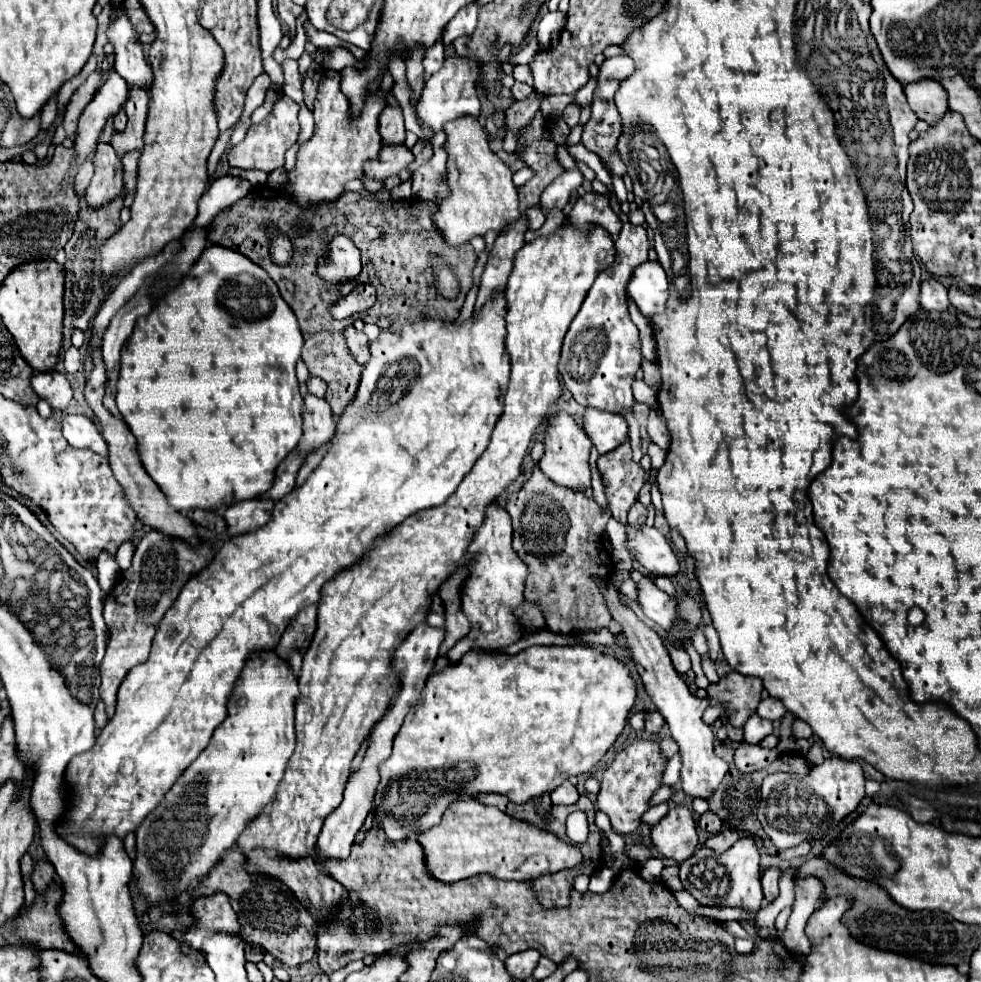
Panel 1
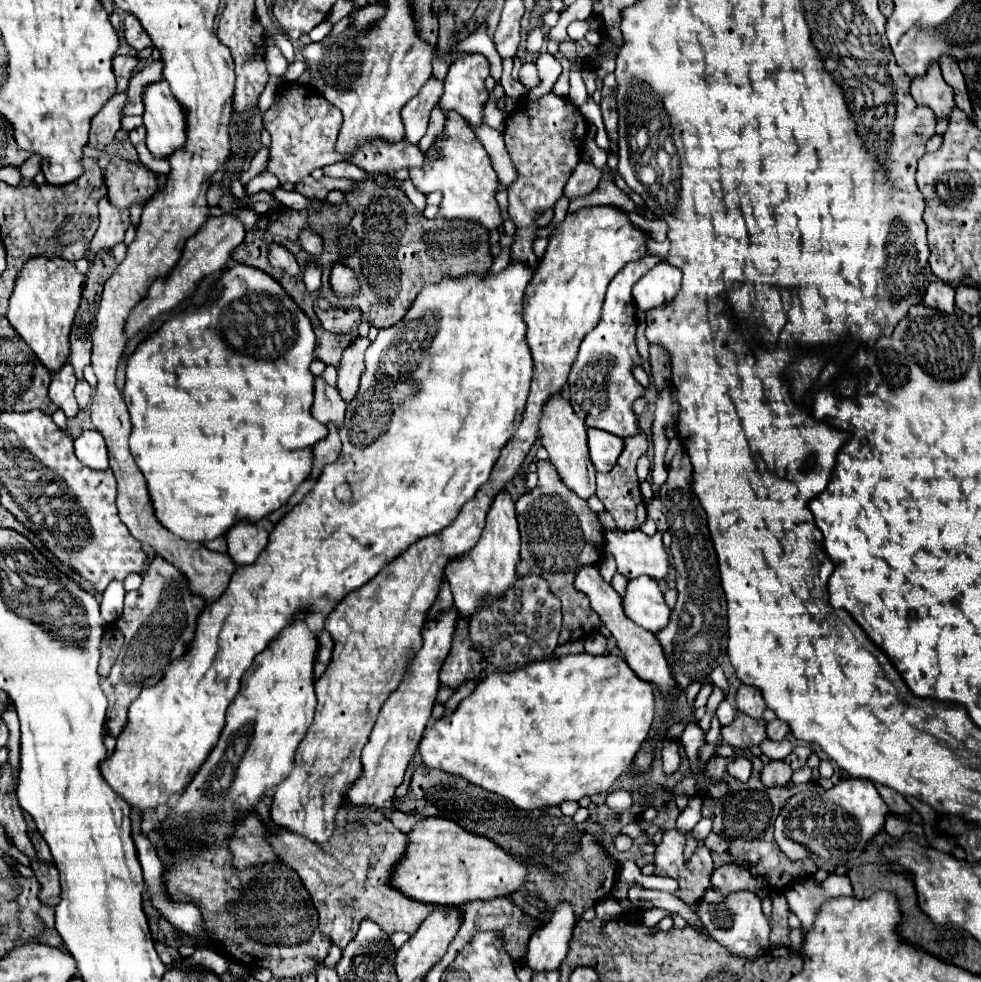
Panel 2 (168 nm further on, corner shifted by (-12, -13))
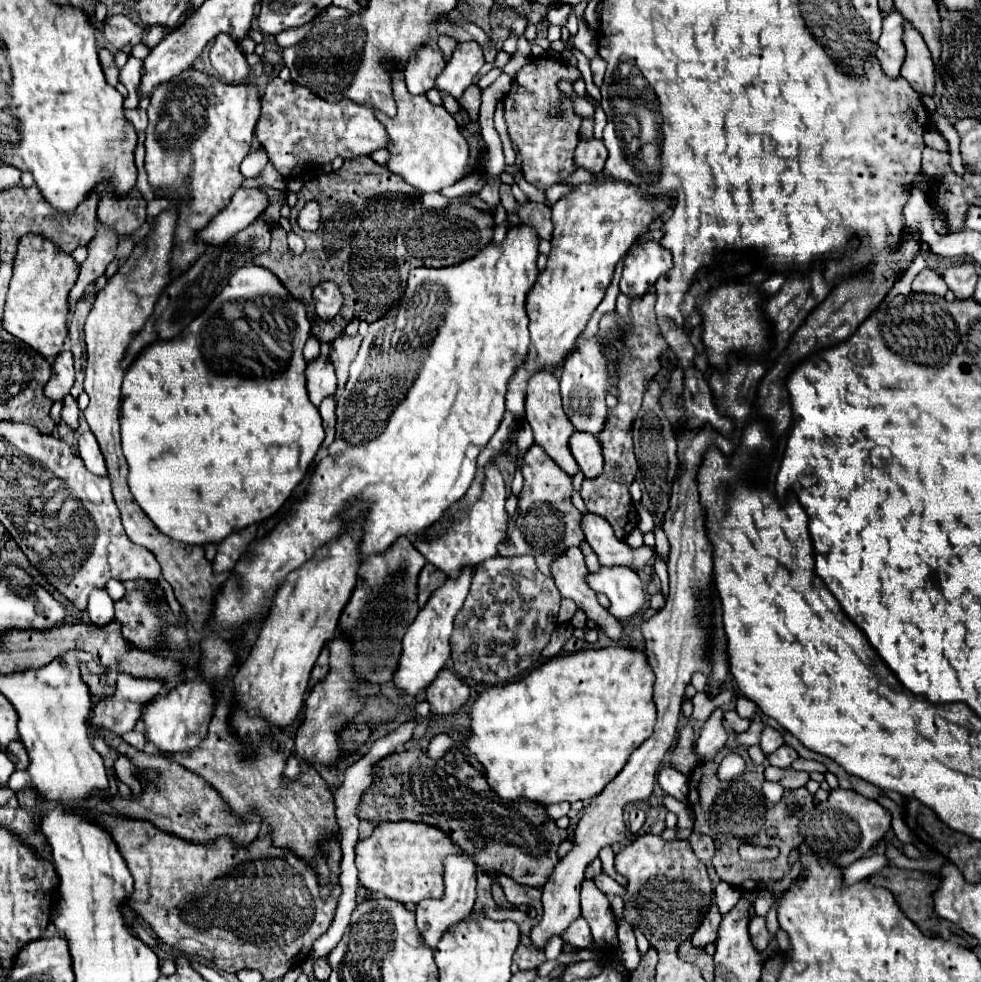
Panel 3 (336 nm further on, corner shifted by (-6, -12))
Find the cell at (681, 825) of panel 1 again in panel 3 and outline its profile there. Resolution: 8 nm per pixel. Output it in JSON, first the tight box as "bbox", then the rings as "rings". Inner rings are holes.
{"bbox":[615,835,711,947],"rings":[[[641,835],[615,857],[615,869],[627,877],[625,917],[639,921],[653,947],[677,939],[683,943],[699,927],[711,903],[711,879],[687,841],[665,841],[661,835]]]}

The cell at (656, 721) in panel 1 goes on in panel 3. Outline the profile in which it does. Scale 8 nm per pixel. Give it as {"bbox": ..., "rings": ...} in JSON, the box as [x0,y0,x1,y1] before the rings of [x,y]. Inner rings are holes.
{"bbox":[657,765,689,803],"rings":[[[665,765],[665,767],[659,771],[657,781],[659,781],[661,789],[663,789],[667,795],[671,795],[671,797],[675,797],[675,799],[679,799],[679,801],[685,803],[687,791],[689,791],[689,777],[685,777],[683,773],[679,773],[675,767]]]}

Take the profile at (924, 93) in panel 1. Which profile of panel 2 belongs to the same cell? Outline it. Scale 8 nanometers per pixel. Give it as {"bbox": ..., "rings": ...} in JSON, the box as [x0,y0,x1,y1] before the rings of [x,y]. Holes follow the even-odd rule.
{"bbox":[911,64,955,118],"rings":[[[939,64],[929,66],[929,72],[925,76],[915,76],[911,80],[911,96],[919,102],[929,106],[937,118],[949,116],[951,108],[955,104],[951,86],[943,80]]]}

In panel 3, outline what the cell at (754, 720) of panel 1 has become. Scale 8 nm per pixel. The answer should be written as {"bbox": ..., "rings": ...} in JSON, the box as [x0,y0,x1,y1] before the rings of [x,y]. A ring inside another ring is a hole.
{"bbox":[767,743,799,767],"rings":[[[783,743],[783,745],[781,745],[777,751],[773,751],[767,759],[769,759],[769,763],[775,765],[775,767],[787,767],[787,765],[791,765],[797,757],[799,757],[797,751],[795,751],[793,747],[789,747],[789,745]]]}

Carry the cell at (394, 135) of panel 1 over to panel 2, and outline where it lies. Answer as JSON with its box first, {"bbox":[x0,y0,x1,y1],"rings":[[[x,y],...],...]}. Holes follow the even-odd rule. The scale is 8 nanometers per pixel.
{"bbox":[403,76,443,144],"rings":[[[431,76],[425,86],[419,90],[417,96],[413,96],[405,106],[403,106],[403,124],[405,124],[405,140],[411,144],[419,144],[419,140],[427,132],[429,124],[429,114],[433,106],[439,102],[443,92],[443,80]]]}

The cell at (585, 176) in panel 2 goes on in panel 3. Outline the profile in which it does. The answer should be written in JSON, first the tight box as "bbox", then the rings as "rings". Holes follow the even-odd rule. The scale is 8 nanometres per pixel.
{"bbox":[575,141,607,173],"rings":[[[581,141],[579,147],[575,149],[575,165],[583,167],[591,173],[601,173],[603,171],[603,163],[607,159],[607,149],[603,145],[603,141]]]}

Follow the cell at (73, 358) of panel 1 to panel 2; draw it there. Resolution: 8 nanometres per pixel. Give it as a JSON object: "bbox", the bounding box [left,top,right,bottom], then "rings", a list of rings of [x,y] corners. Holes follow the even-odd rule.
{"bbox":[75,382,91,410],"rings":[[[79,382],[75,386],[75,398],[77,398],[77,404],[79,404],[79,410],[85,410],[89,400],[91,400],[91,388],[87,382]]]}

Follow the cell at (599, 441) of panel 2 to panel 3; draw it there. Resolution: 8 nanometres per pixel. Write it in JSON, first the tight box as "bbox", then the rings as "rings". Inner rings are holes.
{"bbox":[569,431,603,479],"rings":[[[575,431],[569,439],[569,447],[585,477],[593,479],[603,471],[603,451],[595,435]]]}

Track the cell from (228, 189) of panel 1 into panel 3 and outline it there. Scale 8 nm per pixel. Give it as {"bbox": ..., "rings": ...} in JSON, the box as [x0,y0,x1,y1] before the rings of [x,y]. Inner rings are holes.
{"bbox":[241,149,267,177],"rings":[[[257,149],[257,151],[249,153],[249,155],[243,159],[243,163],[241,163],[241,173],[243,173],[245,177],[257,177],[257,175],[261,175],[261,171],[265,169],[265,165],[267,165],[267,155]]]}

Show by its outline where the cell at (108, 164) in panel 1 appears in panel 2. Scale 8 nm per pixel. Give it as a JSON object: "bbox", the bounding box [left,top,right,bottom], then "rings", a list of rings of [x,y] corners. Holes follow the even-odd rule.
{"bbox":[89,198,129,262],"rings":[[[103,198],[99,202],[99,228],[89,244],[89,262],[95,262],[95,256],[103,250],[113,250],[115,244],[123,242],[129,228],[129,210],[115,208]]]}

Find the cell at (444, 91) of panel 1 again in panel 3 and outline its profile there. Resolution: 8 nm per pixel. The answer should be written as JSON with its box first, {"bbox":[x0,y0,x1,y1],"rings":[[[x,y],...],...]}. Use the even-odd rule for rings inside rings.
{"bbox":[435,41,485,99],"rings":[[[475,41],[459,43],[457,49],[453,51],[451,61],[445,65],[441,75],[437,77],[435,87],[459,99],[465,93],[465,89],[473,83],[473,77],[479,73],[483,63],[485,63],[483,51]]]}

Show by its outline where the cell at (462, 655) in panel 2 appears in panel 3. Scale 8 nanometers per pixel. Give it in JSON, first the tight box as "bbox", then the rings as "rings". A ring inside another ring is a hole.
{"bbox":[425,667,471,717],"rings":[[[445,667],[425,689],[425,699],[431,703],[433,713],[443,717],[449,713],[457,713],[461,705],[469,699],[469,693],[471,689],[465,683],[465,679],[461,679],[457,673]]]}

